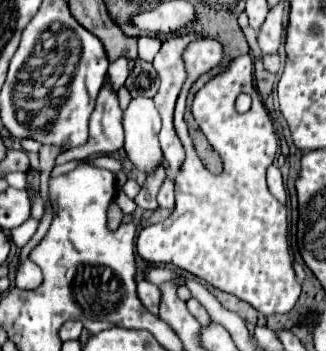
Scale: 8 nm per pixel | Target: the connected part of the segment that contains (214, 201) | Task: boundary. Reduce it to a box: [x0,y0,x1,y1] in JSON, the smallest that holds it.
[137,40,301,316]

